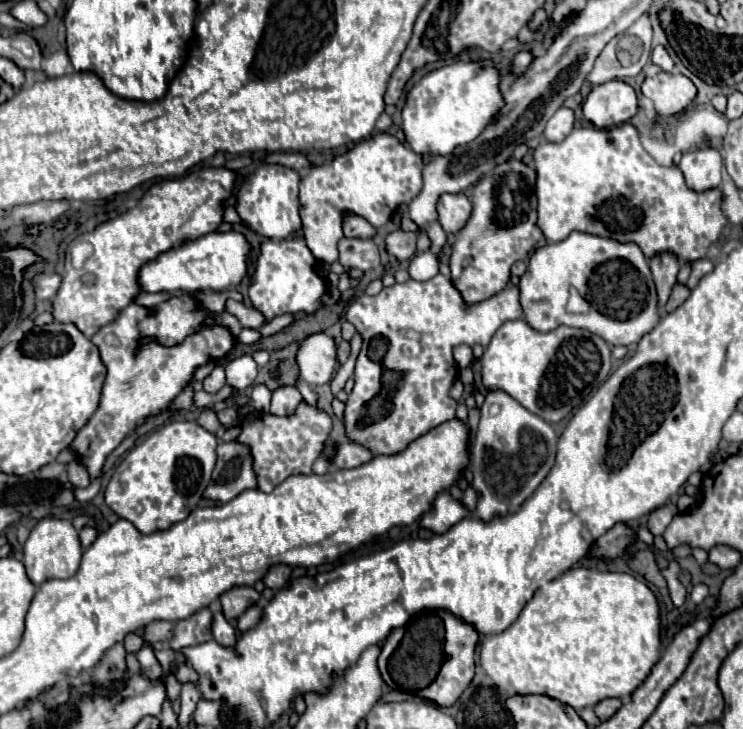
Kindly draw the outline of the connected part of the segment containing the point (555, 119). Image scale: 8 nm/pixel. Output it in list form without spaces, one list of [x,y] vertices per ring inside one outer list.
[[[566,106],[558,108],[556,114],[548,120],[546,124],[546,130],[544,130],[544,136],[550,140],[550,142],[560,142],[564,140],[570,132],[574,130],[574,112]]]

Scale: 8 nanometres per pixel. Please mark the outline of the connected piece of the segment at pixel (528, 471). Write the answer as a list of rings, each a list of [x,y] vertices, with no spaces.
[[[502,390],[488,392],[480,410],[480,426],[472,446],[472,484],[478,492],[476,514],[490,520],[494,514],[510,514],[538,488],[554,466],[556,432],[540,416],[528,412]]]

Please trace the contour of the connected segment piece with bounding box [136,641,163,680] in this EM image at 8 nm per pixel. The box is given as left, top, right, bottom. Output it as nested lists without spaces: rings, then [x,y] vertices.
[[[144,642],[141,650],[137,652],[137,657],[140,665],[143,666],[144,671],[155,671],[154,680],[162,680],[163,670],[161,665],[159,665],[158,660],[155,657],[154,650],[148,642]]]

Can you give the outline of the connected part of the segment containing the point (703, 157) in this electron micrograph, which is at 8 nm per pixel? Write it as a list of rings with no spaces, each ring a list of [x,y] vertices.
[[[690,150],[682,154],[680,170],[684,172],[686,184],[692,190],[708,190],[720,186],[722,180],[722,156],[718,150]]]

